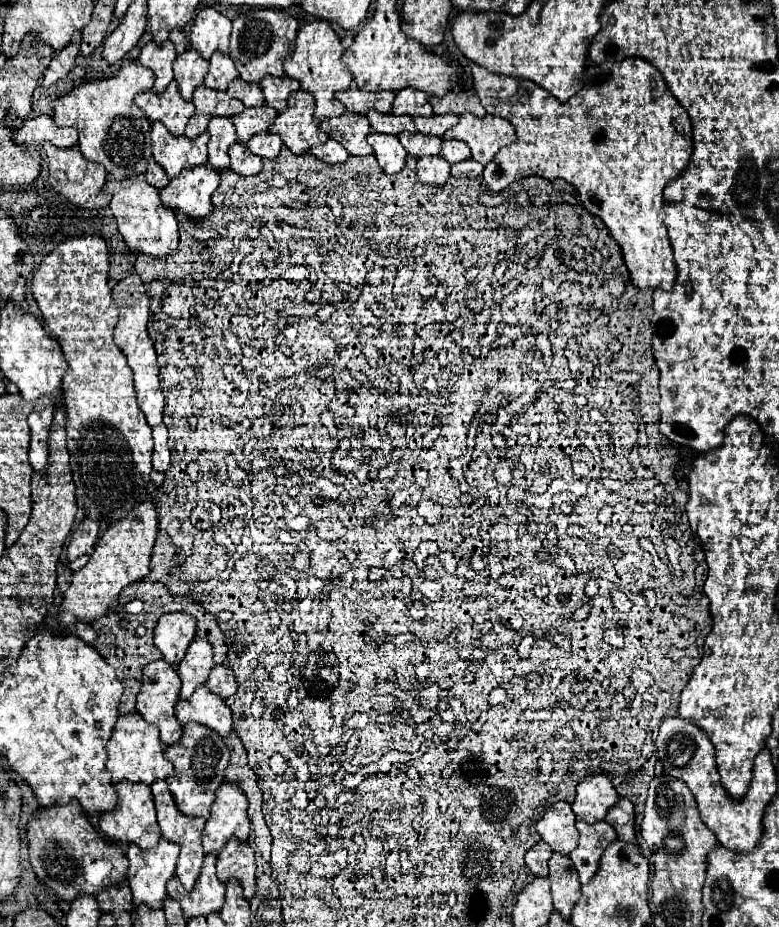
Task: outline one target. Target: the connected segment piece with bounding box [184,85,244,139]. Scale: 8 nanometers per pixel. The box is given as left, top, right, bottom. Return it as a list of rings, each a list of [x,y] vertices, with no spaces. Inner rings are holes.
[[[200,85],[196,91],[194,91],[194,107],[196,107],[196,113],[194,117],[188,121],[186,125],[186,137],[194,139],[198,137],[202,131],[206,131],[208,127],[208,121],[216,115],[224,115],[224,117],[232,117],[232,115],[238,115],[244,105],[242,101],[238,99],[232,99],[226,91],[214,91],[206,85]]]

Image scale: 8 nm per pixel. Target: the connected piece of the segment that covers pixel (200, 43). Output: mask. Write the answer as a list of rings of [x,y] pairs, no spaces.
[[[206,7],[196,13],[192,31],[190,31],[190,45],[204,57],[210,59],[212,53],[228,53],[228,39],[230,39],[232,21],[222,15],[220,11]]]

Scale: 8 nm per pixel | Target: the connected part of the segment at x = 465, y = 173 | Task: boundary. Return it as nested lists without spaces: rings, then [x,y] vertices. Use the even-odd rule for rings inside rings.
[[[468,159],[468,161],[454,163],[450,173],[452,173],[452,177],[478,177],[478,175],[482,175],[482,169],[484,169],[484,165],[480,165],[474,159]]]

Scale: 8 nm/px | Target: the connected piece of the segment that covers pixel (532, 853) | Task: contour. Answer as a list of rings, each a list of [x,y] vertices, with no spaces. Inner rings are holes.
[[[538,841],[528,853],[526,853],[526,865],[536,877],[546,877],[548,875],[548,859],[552,855],[552,849],[548,843]]]

